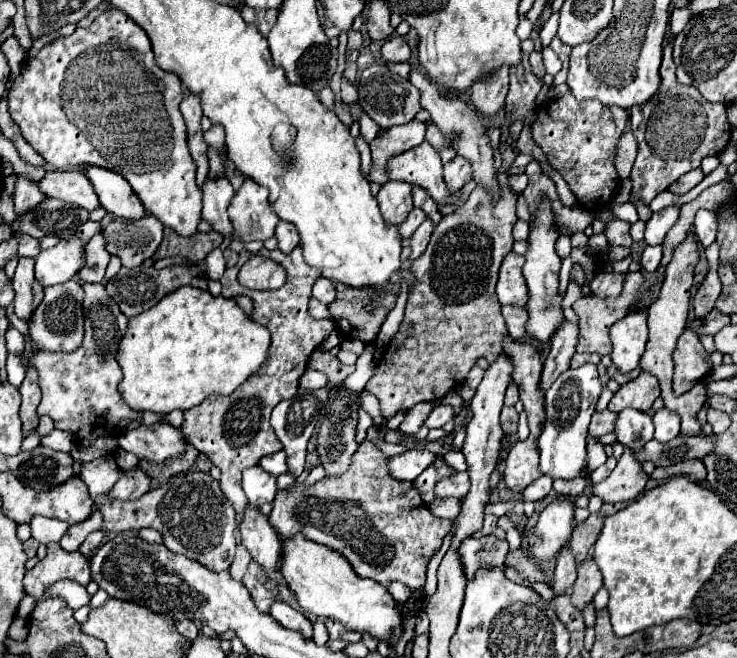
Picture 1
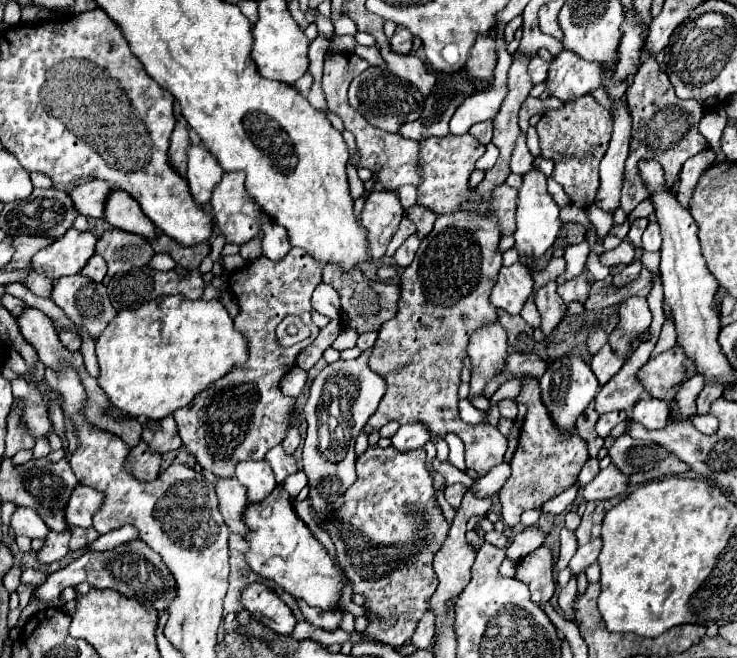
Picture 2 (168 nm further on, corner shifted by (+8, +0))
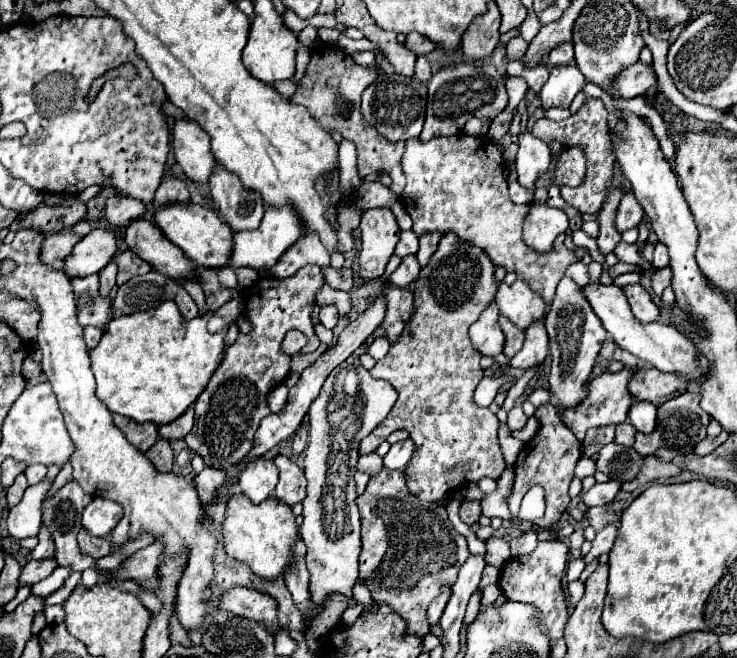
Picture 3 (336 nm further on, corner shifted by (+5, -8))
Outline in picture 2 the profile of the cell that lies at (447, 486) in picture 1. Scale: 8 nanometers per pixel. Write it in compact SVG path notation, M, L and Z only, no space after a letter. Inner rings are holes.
M461 483L447 485L447 489L445 489L445 499L447 499L447 503L457 509L457 507L461 505L461 499L463 499L465 491L467 491L467 489L465 489L465 485L461 485Z

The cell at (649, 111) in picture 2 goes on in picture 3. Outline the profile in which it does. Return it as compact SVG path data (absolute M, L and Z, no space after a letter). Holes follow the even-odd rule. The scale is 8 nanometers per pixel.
M626 193L626 195L622 197L620 207L618 207L618 213L616 213L616 219L614 219L614 227L616 227L620 233L624 233L626 229L636 227L636 225L642 221L642 217L644 217L644 211L642 211L642 207L638 205L634 193Z

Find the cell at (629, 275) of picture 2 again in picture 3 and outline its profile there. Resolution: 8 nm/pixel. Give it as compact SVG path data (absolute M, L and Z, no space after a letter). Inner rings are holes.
M588 283L586 287L582 287L582 295L590 303L596 317L602 321L608 335L622 349L630 351L632 355L636 355L644 363L648 363L648 365L652 365L652 367L656 367L664 373L676 373L676 375L684 377L688 383L698 383L698 381L702 381L702 377L706 377L706 373L710 369L710 363L706 361L706 357L700 357L694 343L672 325L664 325L664 323L658 323L658 321L640 323L632 315L630 305L628 305L628 301L624 297L624 291L620 287L602 285L602 283Z

